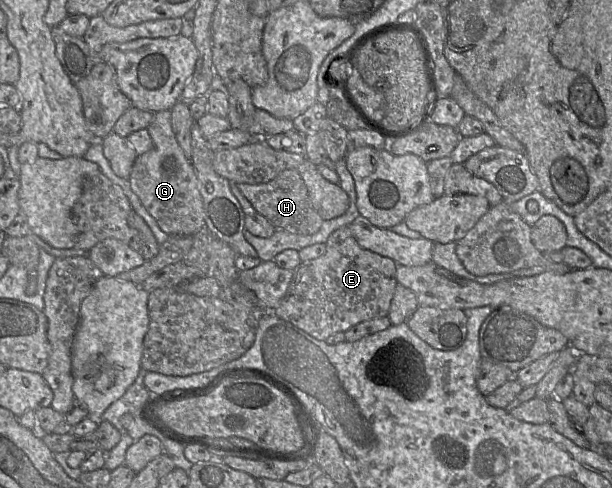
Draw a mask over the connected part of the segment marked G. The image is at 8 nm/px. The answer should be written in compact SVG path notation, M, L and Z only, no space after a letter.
M170 110L155 112L147 130L154 145L151 150L138 155L134 162L128 178L132 191L168 235L193 236L207 230L197 174L172 130Z

